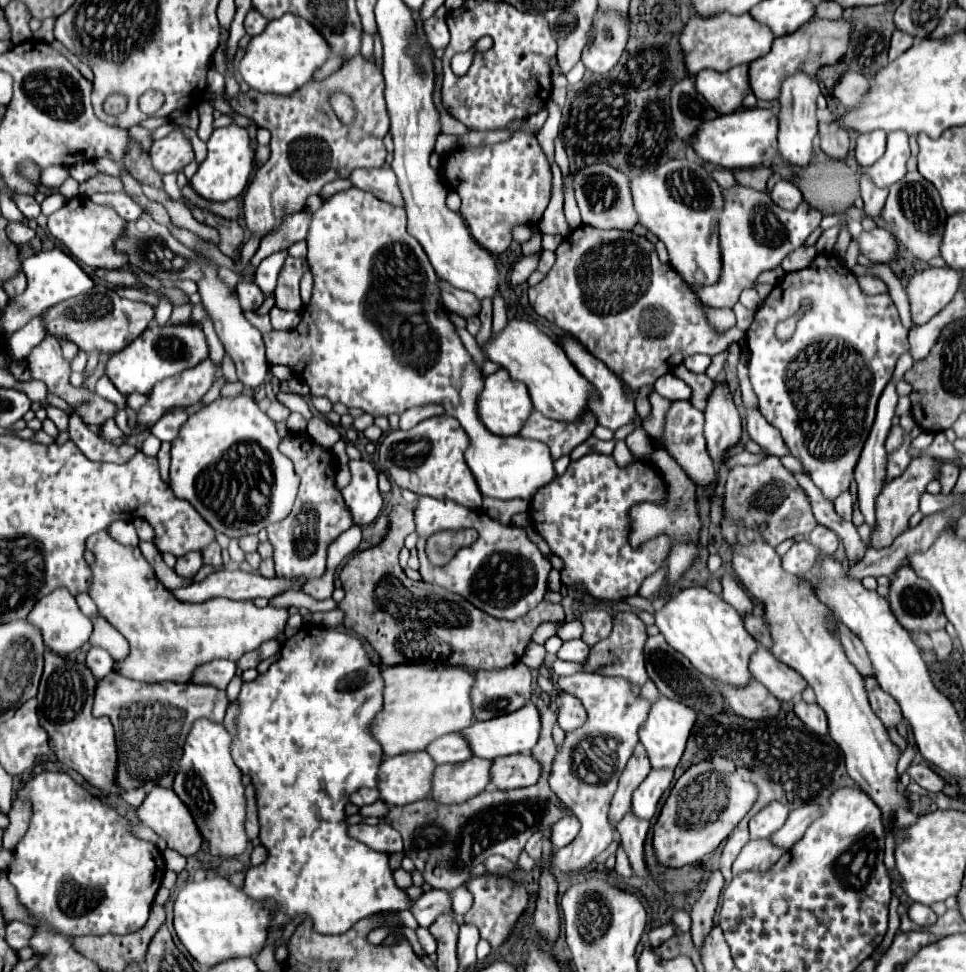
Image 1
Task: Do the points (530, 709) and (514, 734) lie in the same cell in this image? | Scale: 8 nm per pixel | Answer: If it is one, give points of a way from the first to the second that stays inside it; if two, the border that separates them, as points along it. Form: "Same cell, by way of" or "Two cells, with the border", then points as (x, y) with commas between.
Same cell, by way of (519, 722)

